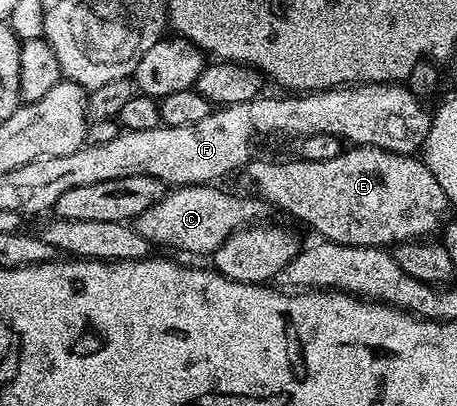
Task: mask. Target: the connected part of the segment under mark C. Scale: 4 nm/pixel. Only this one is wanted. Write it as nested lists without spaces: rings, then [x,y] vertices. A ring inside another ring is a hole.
[[[191,183],[189,187],[172,187],[154,205],[150,205],[134,221],[135,229],[155,248],[173,247],[176,251],[189,251],[192,255],[211,256],[235,231],[252,225],[261,218],[261,200],[243,199],[223,191],[220,185]]]

